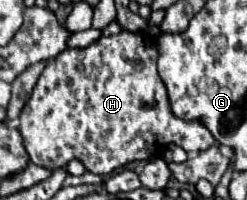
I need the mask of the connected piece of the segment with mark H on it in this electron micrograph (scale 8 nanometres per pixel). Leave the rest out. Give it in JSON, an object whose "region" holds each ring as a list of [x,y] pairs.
{"region":[[[126,29],[118,35],[100,37],[96,43],[84,49],[64,49],[58,57],[48,61],[20,115],[18,131],[24,139],[30,161],[44,169],[58,169],[66,167],[68,161],[78,159],[90,173],[108,175],[126,163],[150,161],[152,157],[164,153],[162,149],[166,149],[170,143],[180,145],[186,153],[198,153],[206,147],[212,147],[216,139],[204,123],[184,121],[172,113],[166,87],[156,71],[156,61],[156,37],[150,37],[148,33],[132,33]]]}

